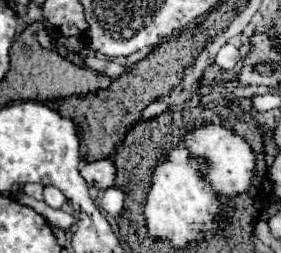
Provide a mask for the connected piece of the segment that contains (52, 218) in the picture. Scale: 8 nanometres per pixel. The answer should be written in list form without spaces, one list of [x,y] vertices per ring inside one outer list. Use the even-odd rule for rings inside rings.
[[[27,194],[21,196],[21,204],[25,204],[25,206],[29,206],[29,208],[37,210],[51,226],[57,226],[57,228],[61,228],[61,230],[71,228],[71,224],[77,220],[75,216],[71,216],[71,214],[67,214],[67,212],[63,212],[63,210],[55,210],[55,208],[47,206],[45,202],[37,202],[37,200],[29,198]]]

